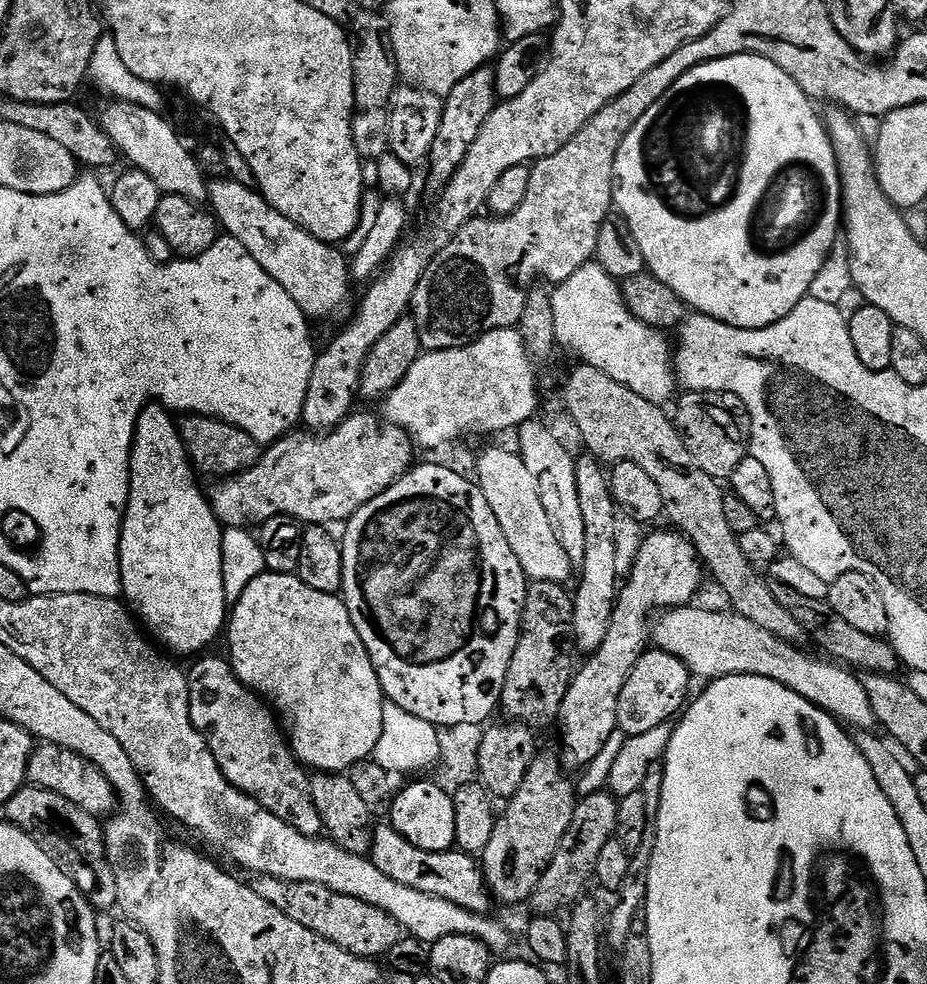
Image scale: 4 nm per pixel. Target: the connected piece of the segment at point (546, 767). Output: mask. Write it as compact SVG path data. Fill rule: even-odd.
M541 751L534 757L518 792L503 805L494 834L490 834L490 842L484 847L482 867L491 895L499 903L531 901L546 866L550 866L558 850L558 842L562 842L562 834L570 830L570 818L574 818L578 803L577 785L568 781L560 765L561 757L557 756Z

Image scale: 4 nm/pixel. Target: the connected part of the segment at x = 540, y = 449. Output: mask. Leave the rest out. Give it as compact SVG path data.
M540 418L527 420L519 425L520 448L518 455L524 459L530 474L536 476L540 483L542 502L552 519L562 546L568 555L573 558L583 557L586 550L586 522L582 518L582 502L578 498L578 482L576 481L576 462L573 453L568 453L568 448L562 441L540 421Z

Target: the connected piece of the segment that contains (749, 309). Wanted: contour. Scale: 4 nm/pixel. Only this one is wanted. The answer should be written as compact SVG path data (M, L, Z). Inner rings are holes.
M753 51L739 52L733 56L723 56L717 60L699 64L691 68L686 74L682 74L682 78L678 78L678 82L674 82L670 86L670 90L666 90L666 94L662 94L662 98L658 98L658 102L654 102L654 106L650 106L650 110L646 110L646 114L642 114L642 118L638 118L636 125L626 134L622 146L618 146L618 154L614 162L614 170L616 171L615 207L618 209L619 215L625 216L630 222L630 226L642 246L642 254L644 255L644 263L647 271L657 276L662 282L666 282L666 286L670 286L675 290L689 309L695 310L697 313L705 316L710 316L713 320L721 320L727 324L732 324L736 328L765 328L774 322L778 322L782 318L786 318L786 314L790 314L790 310L794 310L794 306L798 306L798 302L802 302L804 297L809 295L814 278L818 277L819 270L822 269L823 263L826 262L827 256L834 246L836 236L841 235L842 232L840 167L836 161L836 151L832 145L832 137L829 136L825 121L822 119L822 116L816 113L815 107L817 108L817 105L814 103L812 97L804 93L803 86L788 73L787 68L777 64L775 60L763 54L757 54ZM714 118L720 118L720 120L726 122L726 132L724 132L724 138L722 138L720 146L718 146L716 150L710 150L710 148L706 146L706 128L710 126L710 122L712 122Z

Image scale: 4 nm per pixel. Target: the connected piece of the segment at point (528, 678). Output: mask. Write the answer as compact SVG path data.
M537 580L535 582L529 583L528 585L528 597L524 599L524 619L520 621L520 637L518 638L518 646L514 650L514 658L510 662L510 670L506 674L506 682L504 683L504 689L500 695L500 702L503 711L508 711L513 721L521 722L525 725L530 726L534 730L540 730L544 728L548 723L555 721L560 714L560 707L562 702L566 698L566 690L570 685L572 685L572 678L574 675L574 663L572 664L572 659L578 655L578 649L576 646L576 635L574 634L574 606L572 601L574 599L573 593L568 592L564 589L565 585L563 583L554 580Z

